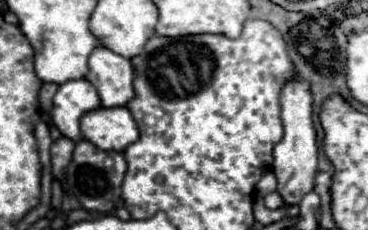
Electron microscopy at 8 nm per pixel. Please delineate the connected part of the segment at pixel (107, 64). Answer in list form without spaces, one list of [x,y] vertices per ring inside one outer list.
[[[95,48],[89,56],[89,72],[85,76],[99,92],[101,106],[117,108],[127,106],[133,90],[133,68],[131,62],[109,48]]]

